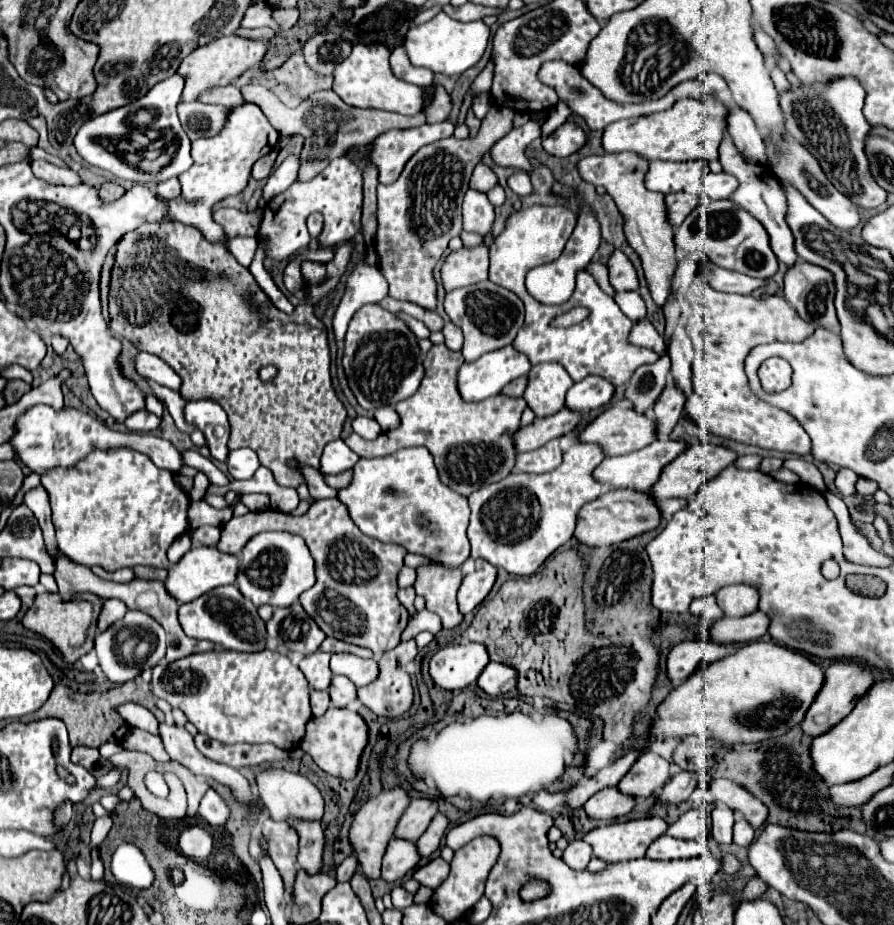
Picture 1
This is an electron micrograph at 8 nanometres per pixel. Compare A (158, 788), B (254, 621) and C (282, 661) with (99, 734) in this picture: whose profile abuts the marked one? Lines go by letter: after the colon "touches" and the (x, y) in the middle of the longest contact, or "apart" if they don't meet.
A: apart
B: apart
C: touches (152, 691)

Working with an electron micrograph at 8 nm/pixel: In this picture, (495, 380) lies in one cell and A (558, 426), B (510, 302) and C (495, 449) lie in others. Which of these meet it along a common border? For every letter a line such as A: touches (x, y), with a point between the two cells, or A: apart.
A: apart
B: touches (487, 353)
C: touches (460, 394)

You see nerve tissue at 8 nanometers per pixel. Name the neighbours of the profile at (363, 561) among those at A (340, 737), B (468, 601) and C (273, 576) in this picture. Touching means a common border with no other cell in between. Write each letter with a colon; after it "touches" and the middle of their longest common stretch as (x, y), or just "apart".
A: apart
B: apart
C: touches (306, 545)

